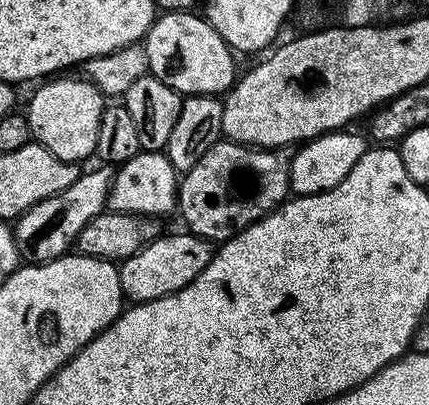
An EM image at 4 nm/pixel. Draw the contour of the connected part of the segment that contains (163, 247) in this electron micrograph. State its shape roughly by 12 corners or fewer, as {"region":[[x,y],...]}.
{"region":[[163,234],[120,261],[121,290],[144,302],[183,290],[210,241]]}

